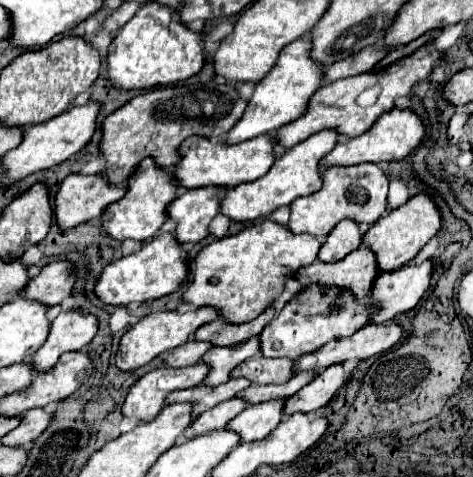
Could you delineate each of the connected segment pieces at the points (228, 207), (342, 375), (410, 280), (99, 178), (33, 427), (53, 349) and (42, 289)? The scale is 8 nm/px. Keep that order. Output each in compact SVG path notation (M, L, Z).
M329 128L329 130L321 130L321 132L313 134L305 142L287 150L279 160L275 160L275 164L263 178L229 188L227 196L223 198L223 214L227 214L229 218L233 218L237 222L257 220L261 216L271 214L273 210L277 210L281 206L291 204L299 196L309 196L309 194L317 192L323 184L321 160L335 148L337 142L339 142L339 132L335 128Z
M331 364L329 368L321 370L319 376L293 394L285 404L285 414L293 412L315 412L329 404L329 400L353 378L353 370L347 370L341 364Z
M427 258L421 264L405 264L397 270L383 272L379 280L375 280L373 294L367 296L367 300L379 306L371 322L387 322L413 310L431 288L433 266L435 262Z
M69 174L61 186L59 192L55 196L55 216L57 216L57 224L65 230L65 228L73 228L77 224L89 222L93 218L99 218L103 214L103 210L121 200L125 196L127 188L125 186L111 186L105 174L93 174L93 176L83 176L83 174Z
M33 408L21 416L21 424L15 430L11 430L1 440L1 444L5 444L5 446L29 446L35 438L39 438L49 428L51 420L53 420L51 412L47 412L43 408Z
M81 310L61 312L51 324L51 332L43 348L39 348L39 352L33 356L35 370L45 372L59 360L61 354L81 350L93 340L97 330L99 320L93 314L85 314Z
M59 260L51 262L37 276L33 276L33 280L25 288L25 294L27 298L55 306L73 294L75 282L77 276L73 274L73 262Z

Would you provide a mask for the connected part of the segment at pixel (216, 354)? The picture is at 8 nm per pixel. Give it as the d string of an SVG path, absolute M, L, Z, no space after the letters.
M253 336L241 344L235 344L235 346L215 346L211 348L211 352L207 352L207 356L203 356L203 362L205 364L211 364L211 376L207 376L203 382L209 384L209 386L217 386L217 384L223 384L231 378L231 372L241 364L245 362L247 358L255 356L261 352L261 342L259 342L259 336Z

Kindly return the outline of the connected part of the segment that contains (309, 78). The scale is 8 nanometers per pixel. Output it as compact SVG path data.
M309 38L293 40L281 50L281 56L275 68L257 84L243 118L231 128L225 142L237 144L237 142L255 138L259 134L269 134L293 122L295 118L303 116L309 108L311 96L317 92L321 82L323 82L323 66L315 64L315 60L311 58L311 40Z

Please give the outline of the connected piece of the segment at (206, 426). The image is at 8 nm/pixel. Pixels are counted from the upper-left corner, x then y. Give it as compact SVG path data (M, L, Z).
M231 398L227 402L221 402L217 404L215 408L203 412L195 424L191 428L187 428L187 432L183 434L183 438L195 438L195 436L201 436L201 434L207 434L211 430L219 430L219 428L225 428L237 414L241 414L245 408L249 408L251 404L243 398Z

